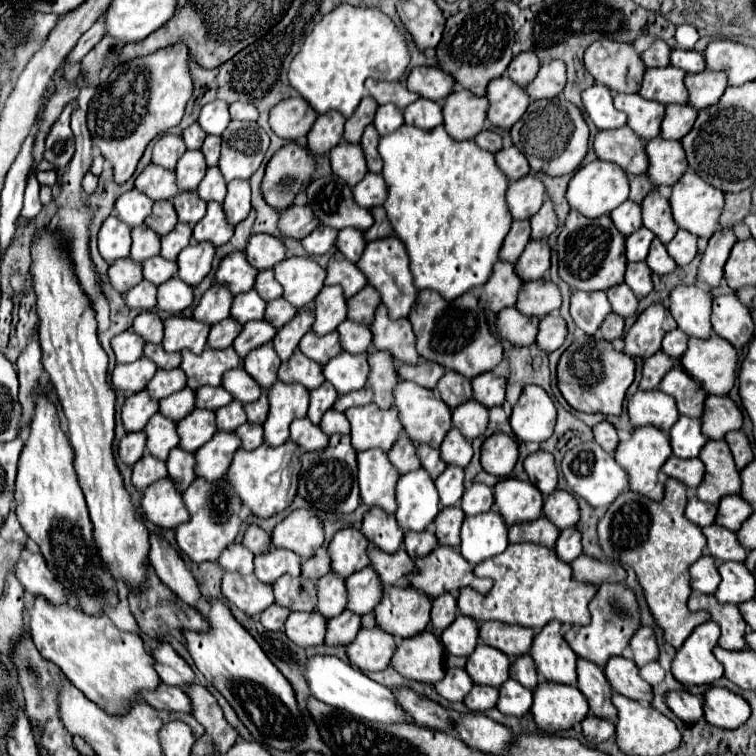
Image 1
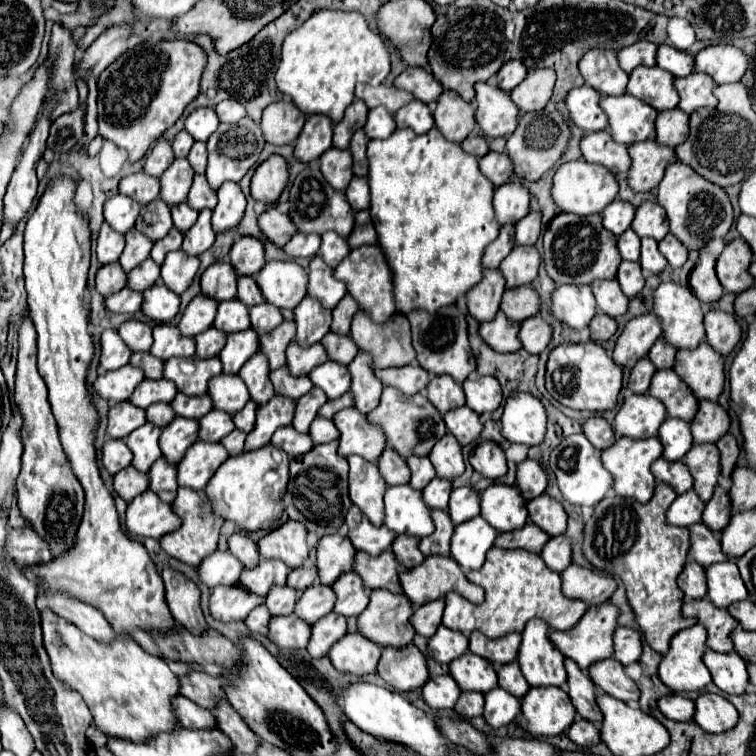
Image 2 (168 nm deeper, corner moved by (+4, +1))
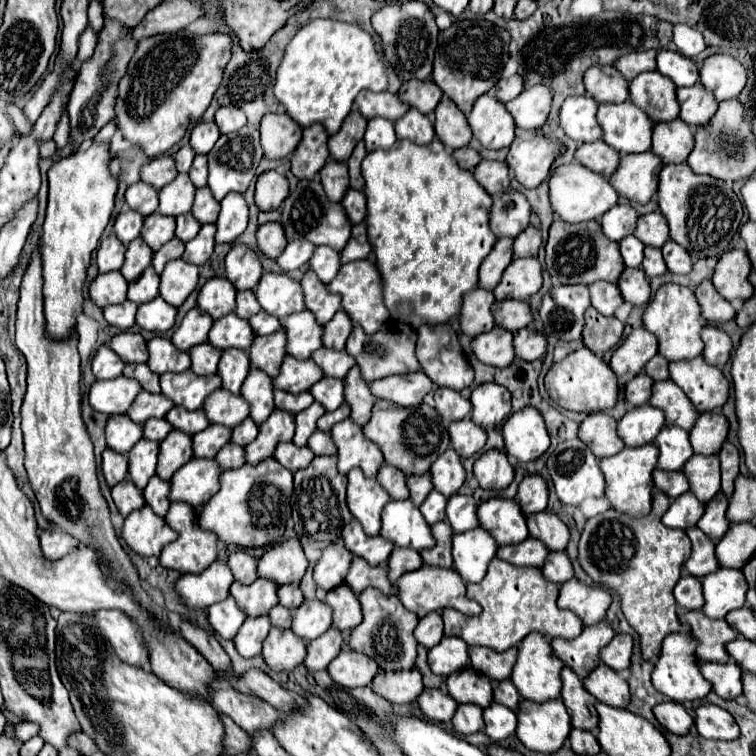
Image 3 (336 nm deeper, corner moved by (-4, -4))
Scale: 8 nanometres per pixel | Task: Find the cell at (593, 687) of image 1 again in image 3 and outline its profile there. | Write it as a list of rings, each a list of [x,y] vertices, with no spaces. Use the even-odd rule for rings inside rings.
[[[565,667],[561,671],[561,681],[563,681],[561,699],[571,715],[573,727],[595,733],[595,729],[599,729],[599,715],[595,711],[597,699],[587,693],[587,689],[583,687],[583,681],[577,677],[573,669]]]

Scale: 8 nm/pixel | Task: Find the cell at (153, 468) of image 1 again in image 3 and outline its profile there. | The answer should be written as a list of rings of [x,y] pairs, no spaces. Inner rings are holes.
[[[125,477],[121,483],[117,483],[111,489],[111,493],[113,493],[113,501],[123,517],[127,517],[131,511],[141,509],[145,505],[143,491],[129,477]]]

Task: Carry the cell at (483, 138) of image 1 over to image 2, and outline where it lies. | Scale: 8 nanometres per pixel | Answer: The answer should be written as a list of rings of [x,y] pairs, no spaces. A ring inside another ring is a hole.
[[[475,136],[475,138],[465,138],[463,142],[461,142],[461,148],[467,152],[467,154],[473,154],[473,156],[483,156],[483,154],[487,154],[489,152],[489,146],[487,146],[487,142],[485,142],[485,138],[483,136]]]

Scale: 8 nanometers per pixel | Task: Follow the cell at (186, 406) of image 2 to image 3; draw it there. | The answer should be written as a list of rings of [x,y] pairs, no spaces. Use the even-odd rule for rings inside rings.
[[[173,407],[165,419],[175,427],[175,429],[181,429],[185,433],[199,433],[203,431],[205,427],[209,427],[209,419],[207,415],[203,413],[203,409],[197,409],[197,411],[189,411],[189,409],[179,409],[179,407]]]

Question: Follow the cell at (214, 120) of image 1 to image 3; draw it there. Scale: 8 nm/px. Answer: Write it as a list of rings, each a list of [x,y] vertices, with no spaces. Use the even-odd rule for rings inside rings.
[[[199,121],[193,131],[191,131],[191,147],[195,149],[195,153],[209,153],[211,147],[215,145],[215,141],[219,139],[219,127],[215,125],[215,121]]]

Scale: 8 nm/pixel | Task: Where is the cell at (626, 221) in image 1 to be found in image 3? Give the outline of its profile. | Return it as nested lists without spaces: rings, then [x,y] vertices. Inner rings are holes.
[[[621,201],[617,203],[611,211],[607,211],[601,219],[601,227],[603,233],[611,239],[611,241],[621,241],[623,237],[631,235],[635,231],[639,213],[631,207],[631,203]]]

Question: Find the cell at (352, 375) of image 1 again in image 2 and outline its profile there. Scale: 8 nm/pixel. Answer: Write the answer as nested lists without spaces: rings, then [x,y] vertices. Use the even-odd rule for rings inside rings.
[[[331,360],[313,368],[309,380],[313,382],[313,386],[321,388],[329,400],[343,396],[351,384],[351,376],[347,376],[347,368],[341,364],[331,364]]]

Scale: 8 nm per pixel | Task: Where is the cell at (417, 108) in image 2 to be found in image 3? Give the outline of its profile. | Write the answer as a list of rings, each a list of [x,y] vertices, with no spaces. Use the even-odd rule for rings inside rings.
[[[409,109],[401,119],[395,121],[395,133],[397,139],[411,139],[419,145],[427,145],[435,137],[435,129],[429,115],[423,115],[417,109]]]

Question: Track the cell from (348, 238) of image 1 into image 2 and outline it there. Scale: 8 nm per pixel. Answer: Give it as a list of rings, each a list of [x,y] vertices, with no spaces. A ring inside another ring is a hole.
[[[325,232],[325,234],[321,236],[319,256],[325,260],[327,266],[335,268],[347,254],[349,254],[347,240],[343,240],[341,236],[335,236],[335,232]]]

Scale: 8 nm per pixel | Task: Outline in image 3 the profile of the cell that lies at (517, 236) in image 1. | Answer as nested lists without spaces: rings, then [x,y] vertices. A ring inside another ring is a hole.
[[[501,237],[493,251],[485,257],[479,269],[479,287],[483,289],[495,289],[497,283],[503,277],[505,267],[513,261],[513,239],[511,237]]]

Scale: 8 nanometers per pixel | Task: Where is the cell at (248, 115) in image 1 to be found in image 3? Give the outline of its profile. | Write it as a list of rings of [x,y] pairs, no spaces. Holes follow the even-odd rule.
[[[229,105],[229,107],[221,107],[215,113],[215,123],[219,125],[221,133],[233,133],[243,125],[247,125],[247,117],[241,109],[235,109],[235,105]]]

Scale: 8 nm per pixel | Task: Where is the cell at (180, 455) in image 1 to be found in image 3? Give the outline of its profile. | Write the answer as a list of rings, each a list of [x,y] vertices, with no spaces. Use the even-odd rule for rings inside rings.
[[[159,475],[151,477],[149,485],[143,489],[143,495],[145,495],[147,505],[151,505],[151,509],[157,515],[161,515],[161,517],[167,515],[167,509],[171,505],[171,501],[169,501],[169,483],[167,481],[163,481]]]

